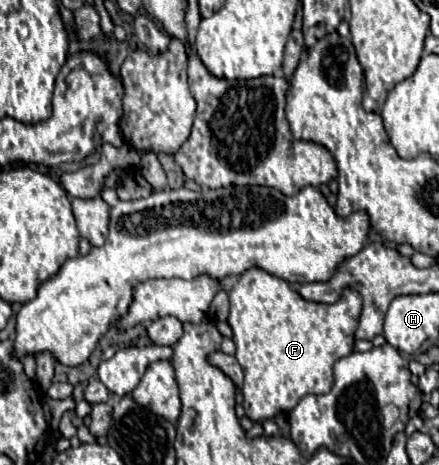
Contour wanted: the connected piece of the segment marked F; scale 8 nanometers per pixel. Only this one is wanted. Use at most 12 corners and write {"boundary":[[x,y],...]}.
{"boundary":[[261,268],[227,322],[249,420],[333,388],[361,296],[307,302]]}

